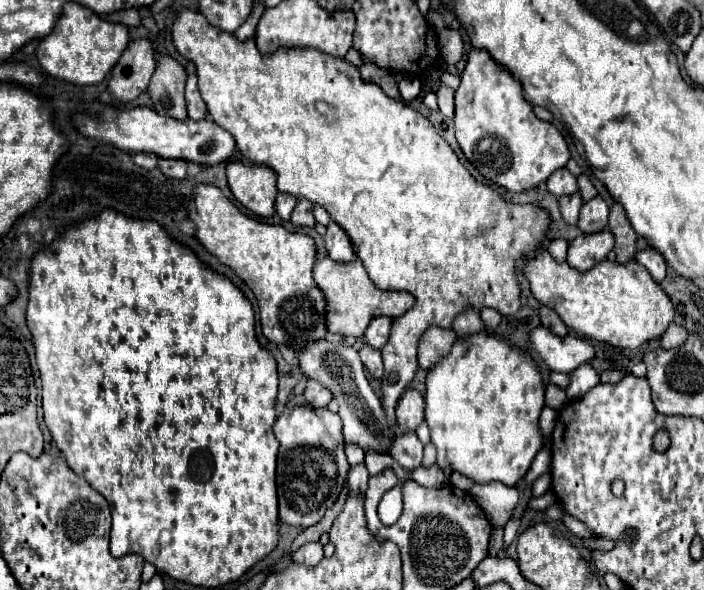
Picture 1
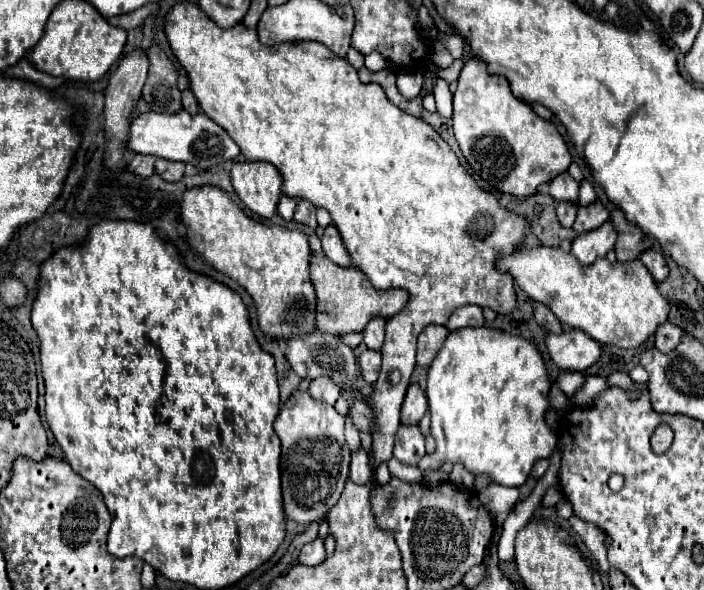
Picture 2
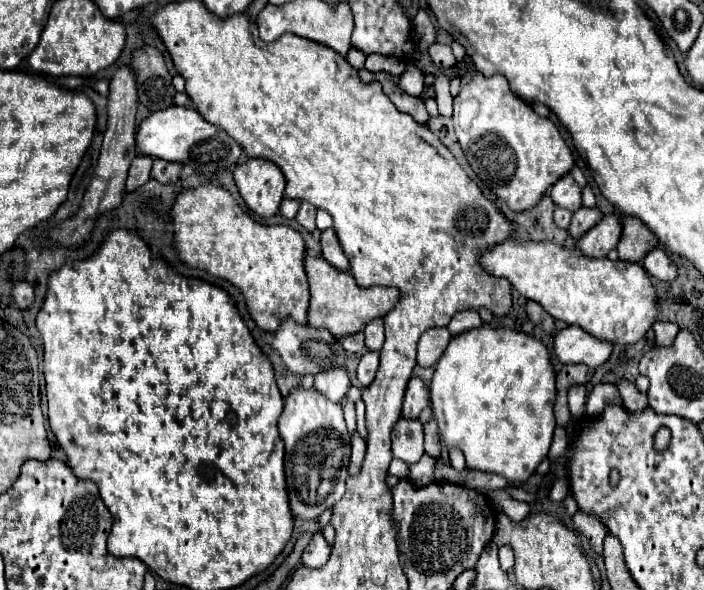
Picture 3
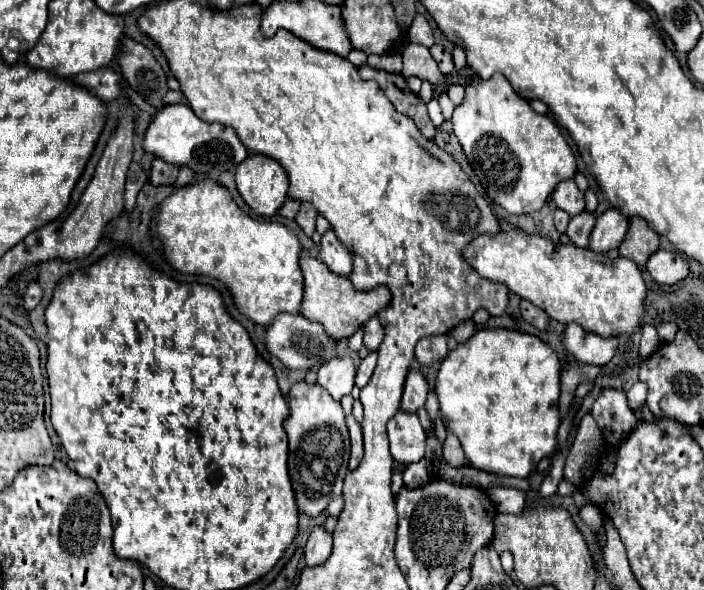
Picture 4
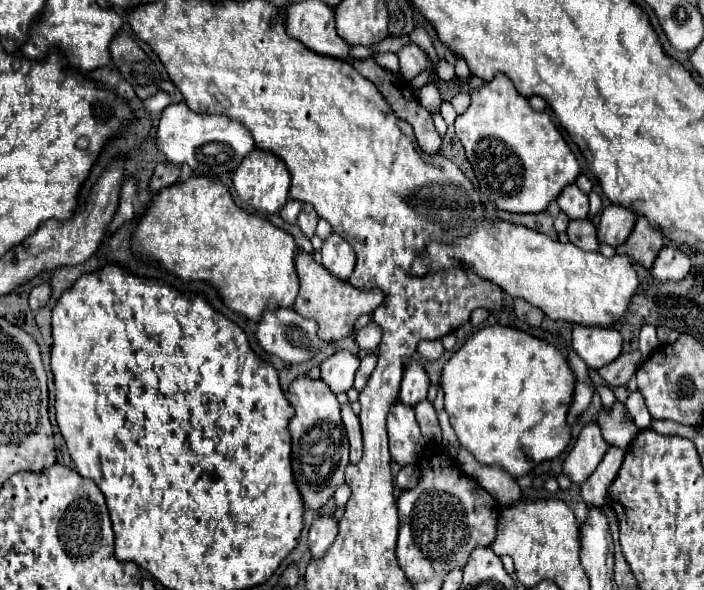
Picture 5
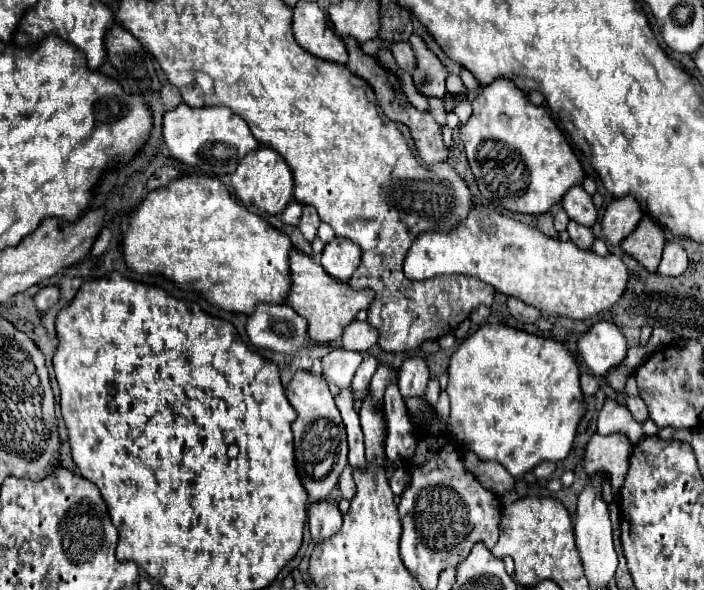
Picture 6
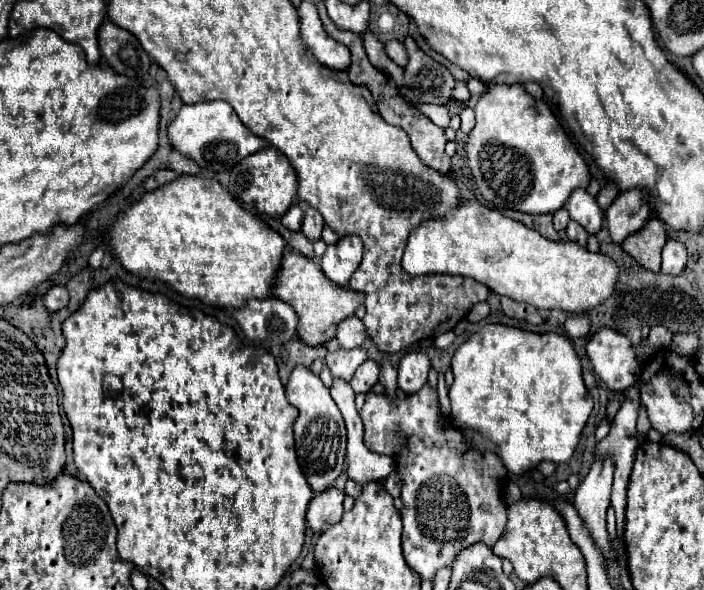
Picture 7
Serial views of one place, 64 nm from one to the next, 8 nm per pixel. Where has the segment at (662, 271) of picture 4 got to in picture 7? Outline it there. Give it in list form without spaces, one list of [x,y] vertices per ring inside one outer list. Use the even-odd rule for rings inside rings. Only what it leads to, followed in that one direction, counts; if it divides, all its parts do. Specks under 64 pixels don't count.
[[[668,240],[662,250],[662,272],[678,276],[686,268],[686,248],[678,240]]]

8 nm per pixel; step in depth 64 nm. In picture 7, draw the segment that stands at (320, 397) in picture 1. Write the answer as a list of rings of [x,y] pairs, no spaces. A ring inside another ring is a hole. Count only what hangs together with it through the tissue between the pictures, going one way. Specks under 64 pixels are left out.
[[[336,348],[336,350],[330,350],[326,354],[326,364],[330,366],[330,372],[334,378],[342,378],[342,380],[350,380],[356,372],[356,368],[368,360],[368,354],[364,348],[352,348],[352,350],[346,350],[346,348]]]

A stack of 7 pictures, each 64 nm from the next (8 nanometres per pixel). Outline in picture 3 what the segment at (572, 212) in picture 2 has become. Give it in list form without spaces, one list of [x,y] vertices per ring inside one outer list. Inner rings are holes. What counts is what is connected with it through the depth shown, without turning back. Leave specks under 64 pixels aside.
[[[556,208],[554,210],[554,222],[556,222],[558,228],[566,230],[568,224],[570,224],[570,218],[572,218],[572,212],[568,212],[566,208]]]

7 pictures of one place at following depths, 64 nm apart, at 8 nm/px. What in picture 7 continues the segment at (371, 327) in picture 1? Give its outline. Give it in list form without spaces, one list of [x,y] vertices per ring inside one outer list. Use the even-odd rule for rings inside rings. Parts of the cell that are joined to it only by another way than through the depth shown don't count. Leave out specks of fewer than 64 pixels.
[[[350,316],[348,320],[340,322],[340,326],[338,326],[338,330],[336,330],[336,340],[338,340],[340,346],[344,346],[344,348],[364,346],[366,332],[364,332],[364,324],[360,322],[360,318]]]

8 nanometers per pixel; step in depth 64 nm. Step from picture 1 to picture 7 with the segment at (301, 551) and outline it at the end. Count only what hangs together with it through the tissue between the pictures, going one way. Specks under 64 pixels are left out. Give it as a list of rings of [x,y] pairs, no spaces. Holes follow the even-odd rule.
[[[328,488],[324,492],[314,494],[314,498],[308,504],[308,526],[314,532],[324,532],[328,530],[332,524],[340,522],[342,516],[342,502],[344,502],[344,490],[338,488]]]

